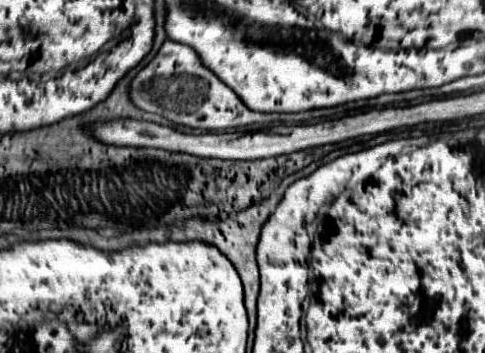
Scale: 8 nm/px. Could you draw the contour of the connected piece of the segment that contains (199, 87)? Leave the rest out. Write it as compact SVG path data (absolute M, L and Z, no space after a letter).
M167 40L157 52L157 56L149 62L149 66L135 76L135 80L131 82L131 100L135 102L137 108L159 114L167 118L171 124L183 124L199 130L229 130L249 124L265 124L265 122L299 124L311 118L321 118L331 114L331 108L319 108L301 114L253 112L243 104L243 100L231 88L227 88L225 82L219 80L219 76L215 76L215 72L203 66L195 50L191 50L187 44L173 40Z

